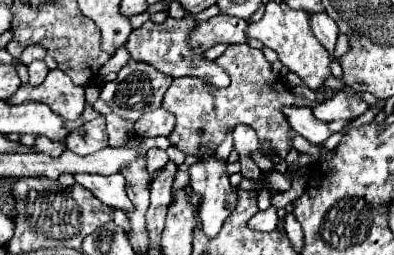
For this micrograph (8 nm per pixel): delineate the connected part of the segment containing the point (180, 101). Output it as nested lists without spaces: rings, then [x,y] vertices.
[[[233,44],[229,46],[217,60],[215,60],[231,78],[231,84],[227,88],[213,88],[209,82],[193,78],[193,76],[183,76],[183,78],[173,78],[173,84],[165,92],[163,98],[163,108],[169,110],[175,118],[175,130],[169,136],[171,144],[177,146],[185,154],[195,154],[199,156],[201,146],[207,148],[217,148],[225,134],[235,128],[237,124],[247,124],[251,126],[259,140],[269,140],[271,148],[279,158],[285,158],[291,142],[289,142],[289,132],[287,120],[283,120],[281,108],[287,104],[299,104],[299,106],[317,106],[317,102],[297,98],[271,70],[271,64],[265,60],[263,52],[257,48],[251,48],[247,44]]]

